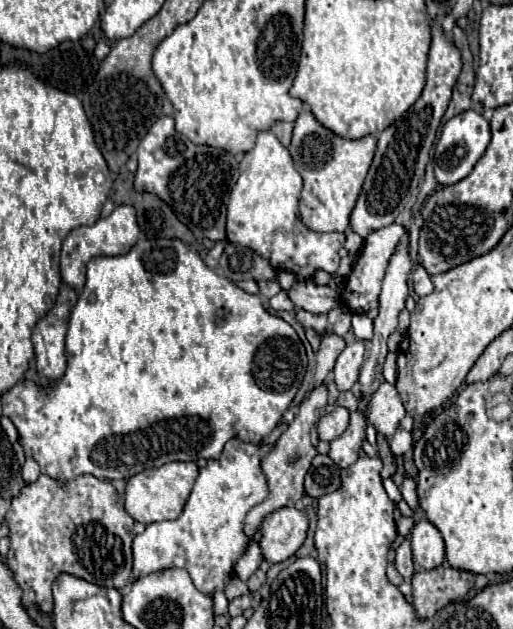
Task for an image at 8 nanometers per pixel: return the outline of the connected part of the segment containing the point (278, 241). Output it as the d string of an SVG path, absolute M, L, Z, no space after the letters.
M260 131L254 149L240 161L238 181L228 201L228 241L250 247L266 257L274 269L296 273L300 279L310 279L318 269L333 275L338 271L338 249L344 243L344 233L310 233L302 229L302 239L296 241L298 197L302 191L302 177L294 169L288 149L272 131Z

